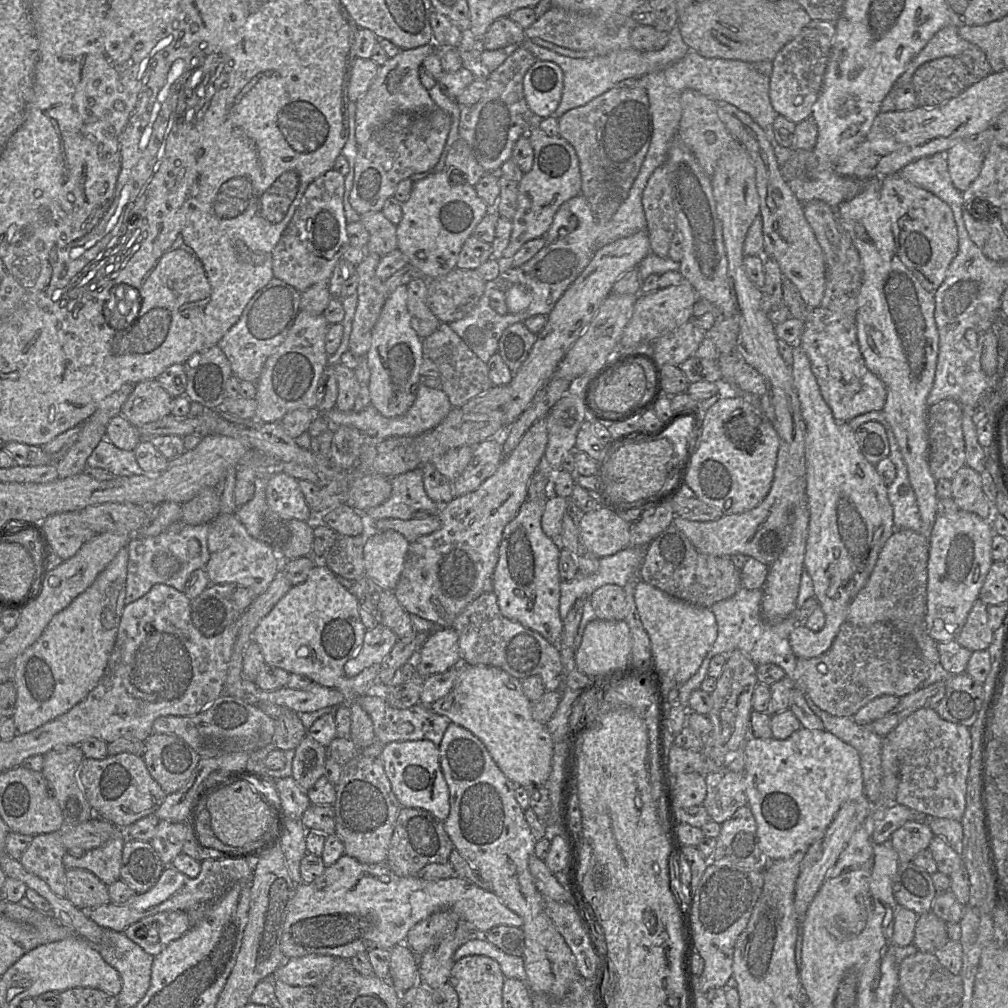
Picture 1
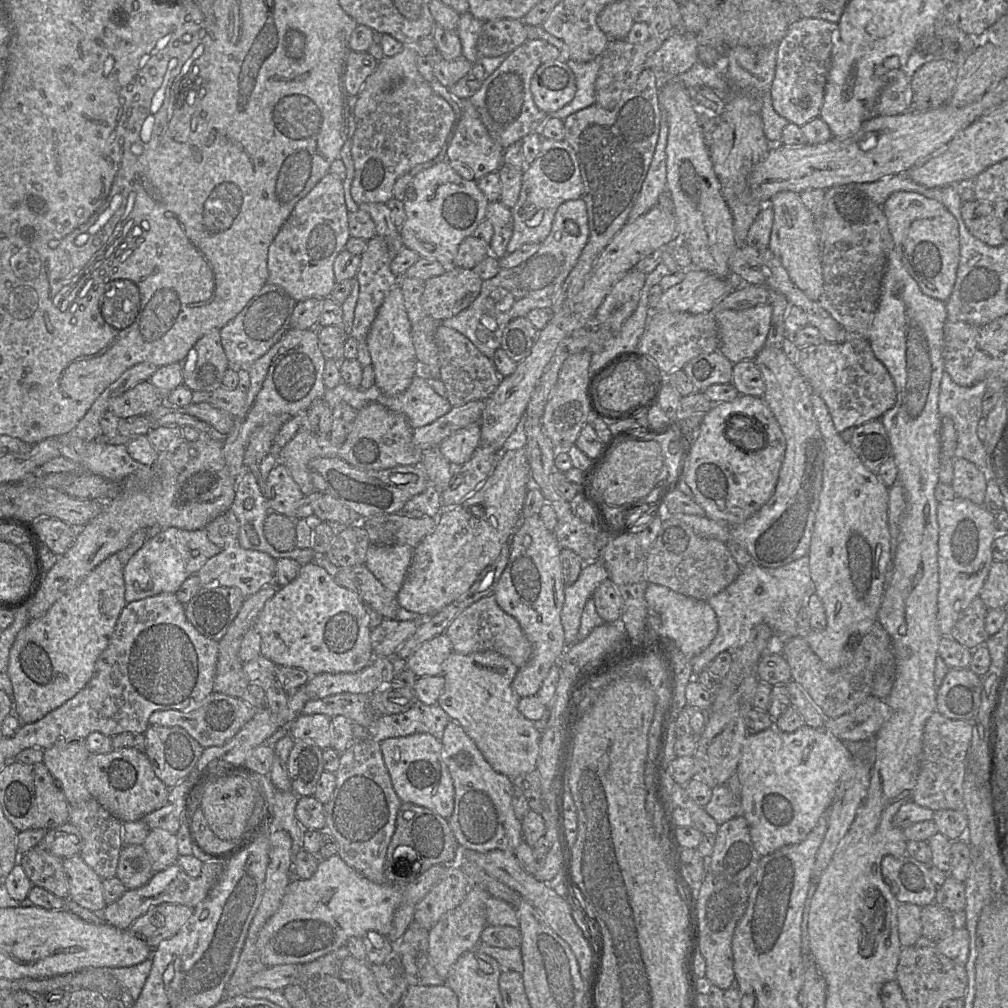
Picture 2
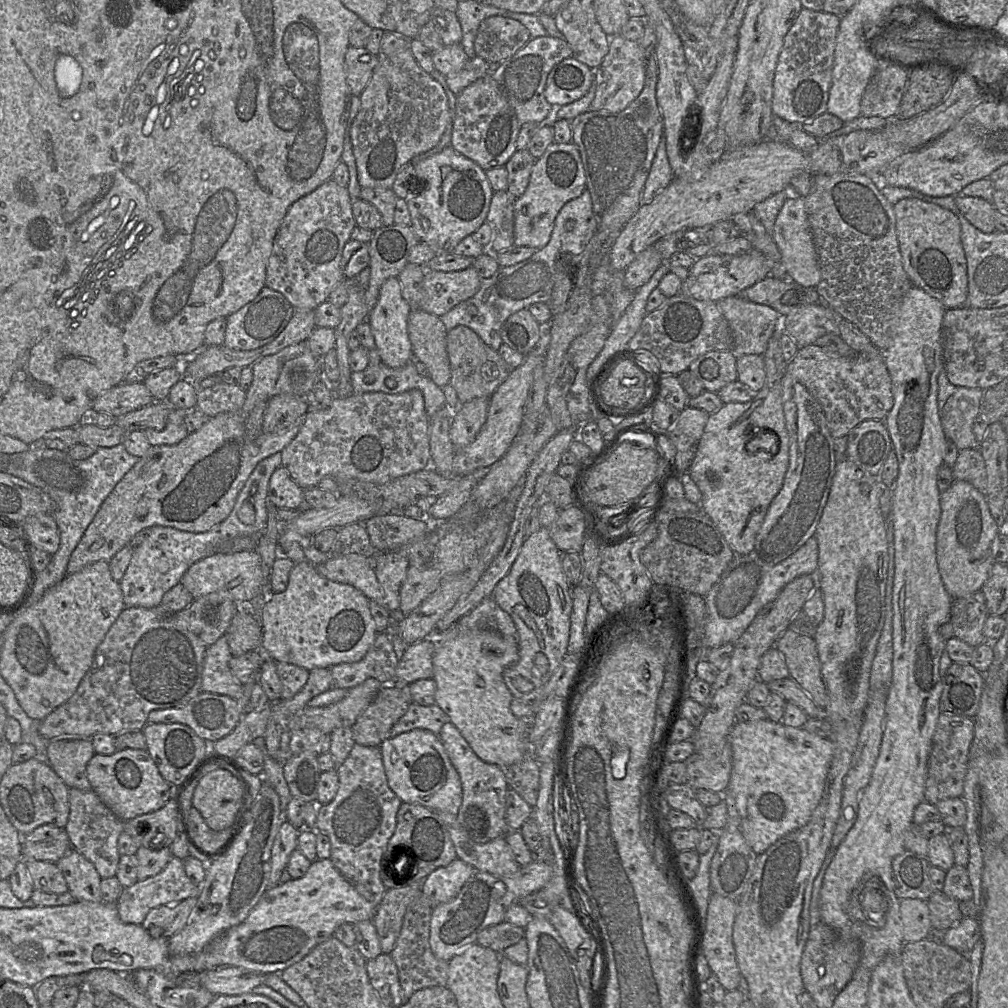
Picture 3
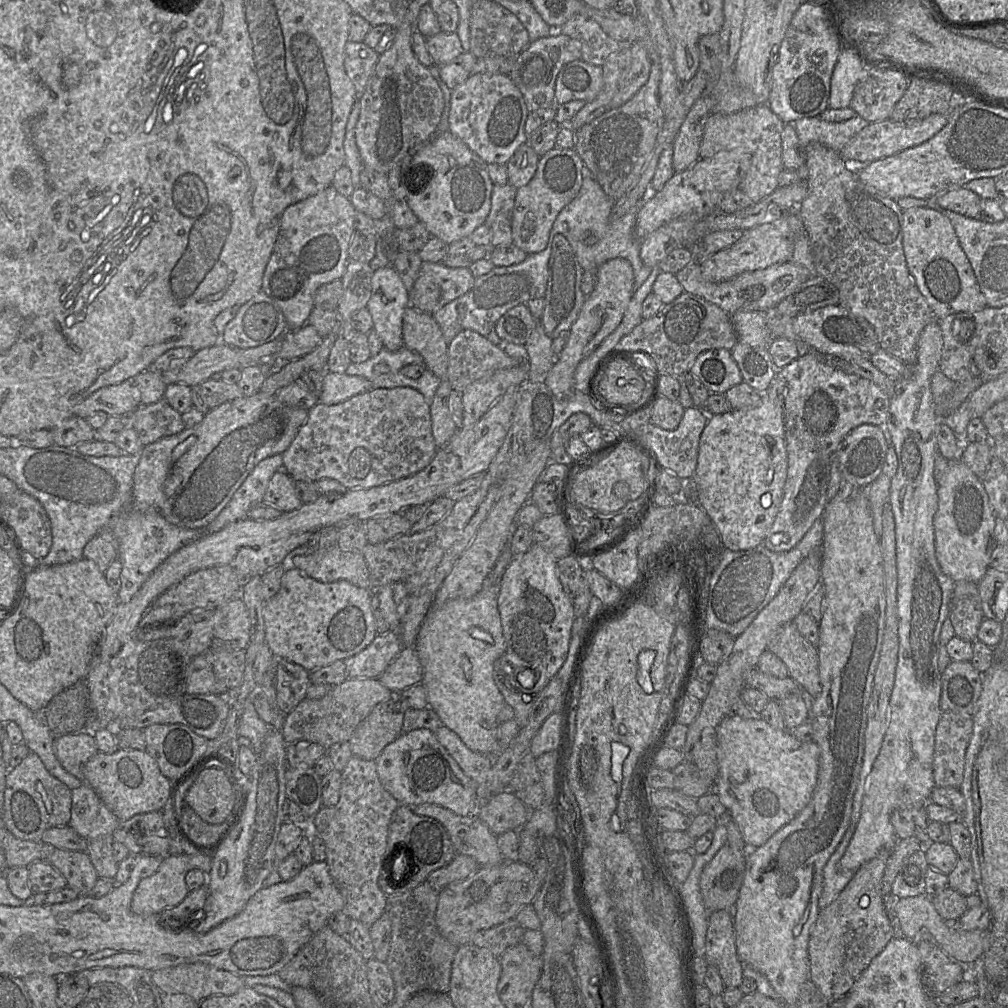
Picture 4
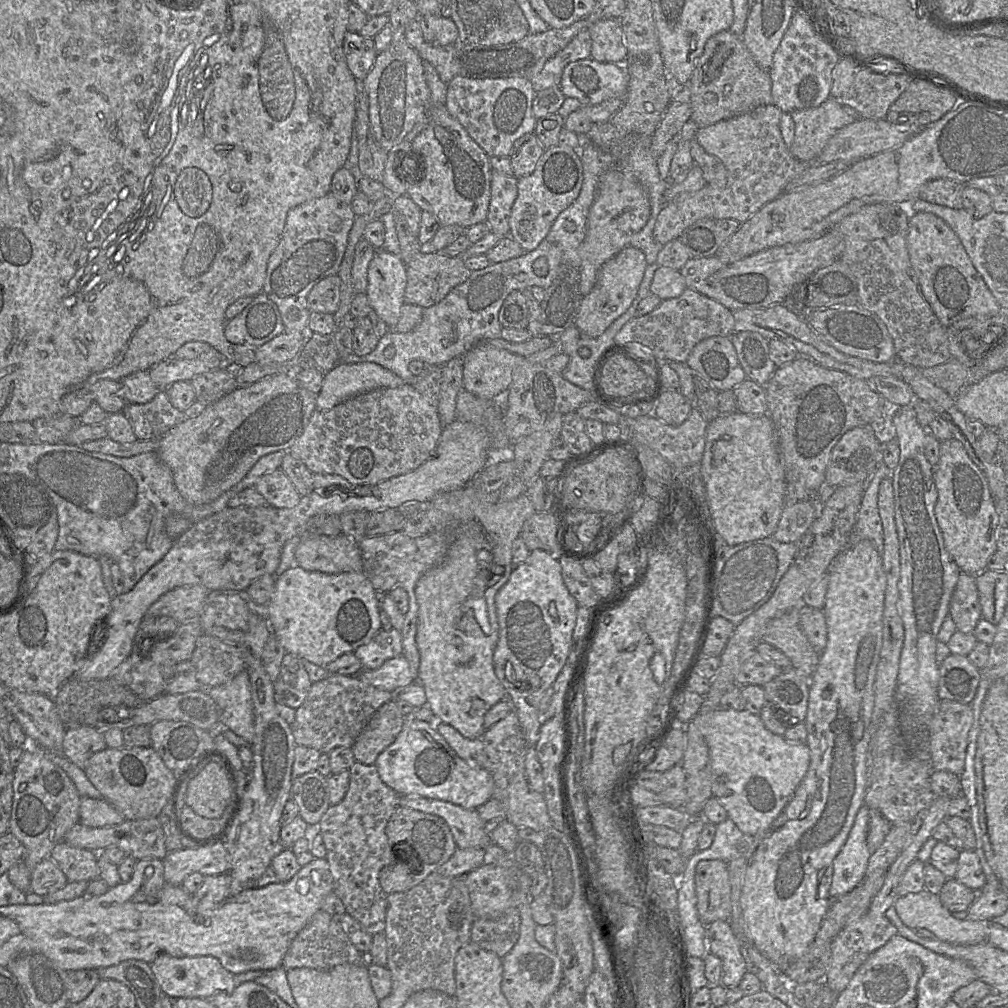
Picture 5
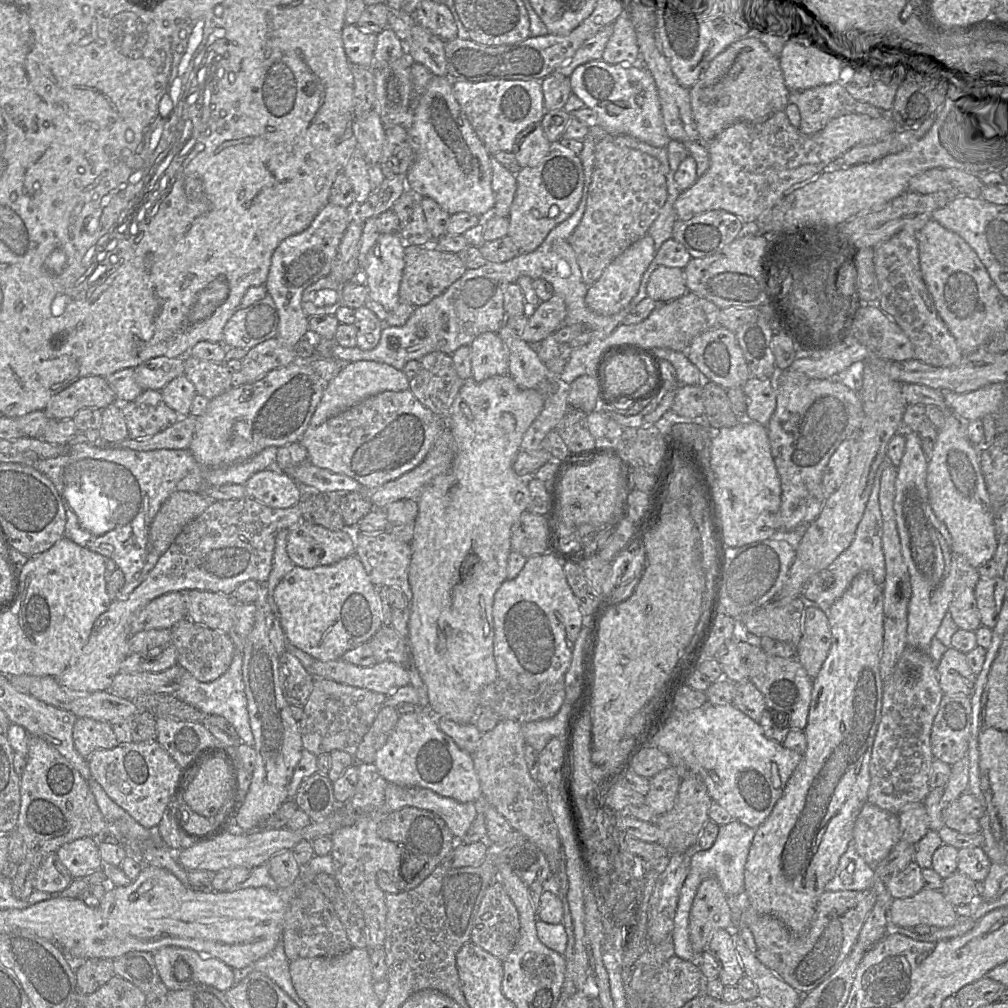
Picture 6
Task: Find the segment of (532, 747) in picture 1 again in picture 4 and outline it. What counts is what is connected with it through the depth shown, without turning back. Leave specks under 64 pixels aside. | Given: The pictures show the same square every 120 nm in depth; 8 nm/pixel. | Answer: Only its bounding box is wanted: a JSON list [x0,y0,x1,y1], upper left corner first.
[415,575,506,754]

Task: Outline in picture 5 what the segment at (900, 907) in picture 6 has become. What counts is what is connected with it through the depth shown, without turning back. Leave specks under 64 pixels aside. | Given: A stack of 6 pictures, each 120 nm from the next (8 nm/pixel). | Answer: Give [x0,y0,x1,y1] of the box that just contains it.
[893,888,991,945]

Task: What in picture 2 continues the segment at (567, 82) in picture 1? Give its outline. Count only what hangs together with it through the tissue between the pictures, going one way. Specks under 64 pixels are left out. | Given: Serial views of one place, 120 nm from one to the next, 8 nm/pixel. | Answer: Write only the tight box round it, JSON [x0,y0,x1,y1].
[548,56,602,120]

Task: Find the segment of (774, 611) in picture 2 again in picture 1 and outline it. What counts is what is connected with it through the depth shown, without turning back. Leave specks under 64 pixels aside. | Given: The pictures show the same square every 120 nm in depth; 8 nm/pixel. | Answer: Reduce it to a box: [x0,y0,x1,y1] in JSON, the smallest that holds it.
[678,586,797,708]

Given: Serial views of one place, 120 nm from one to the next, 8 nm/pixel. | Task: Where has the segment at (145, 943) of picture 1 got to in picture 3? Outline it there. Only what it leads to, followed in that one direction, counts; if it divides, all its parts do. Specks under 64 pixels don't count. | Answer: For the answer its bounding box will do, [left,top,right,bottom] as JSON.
[141,897,197,938]

